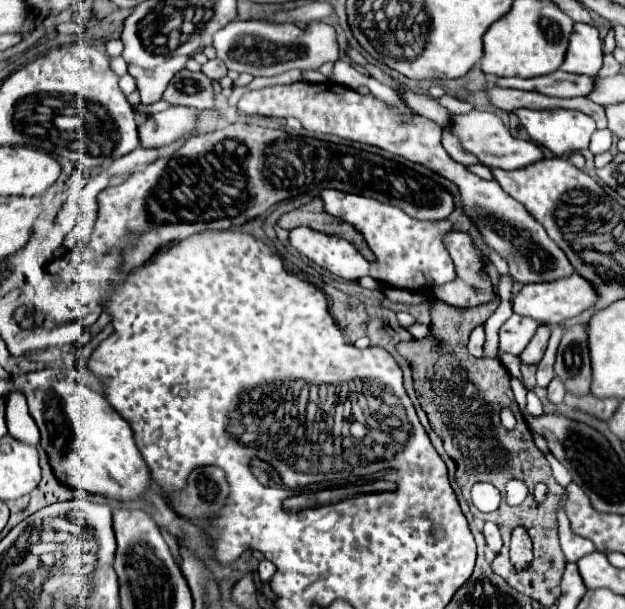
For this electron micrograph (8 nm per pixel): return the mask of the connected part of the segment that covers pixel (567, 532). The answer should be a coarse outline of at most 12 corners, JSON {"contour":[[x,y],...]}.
{"contour":[[567,491],[557,507],[559,539],[567,561],[579,561],[595,545],[571,531],[565,515]]}

